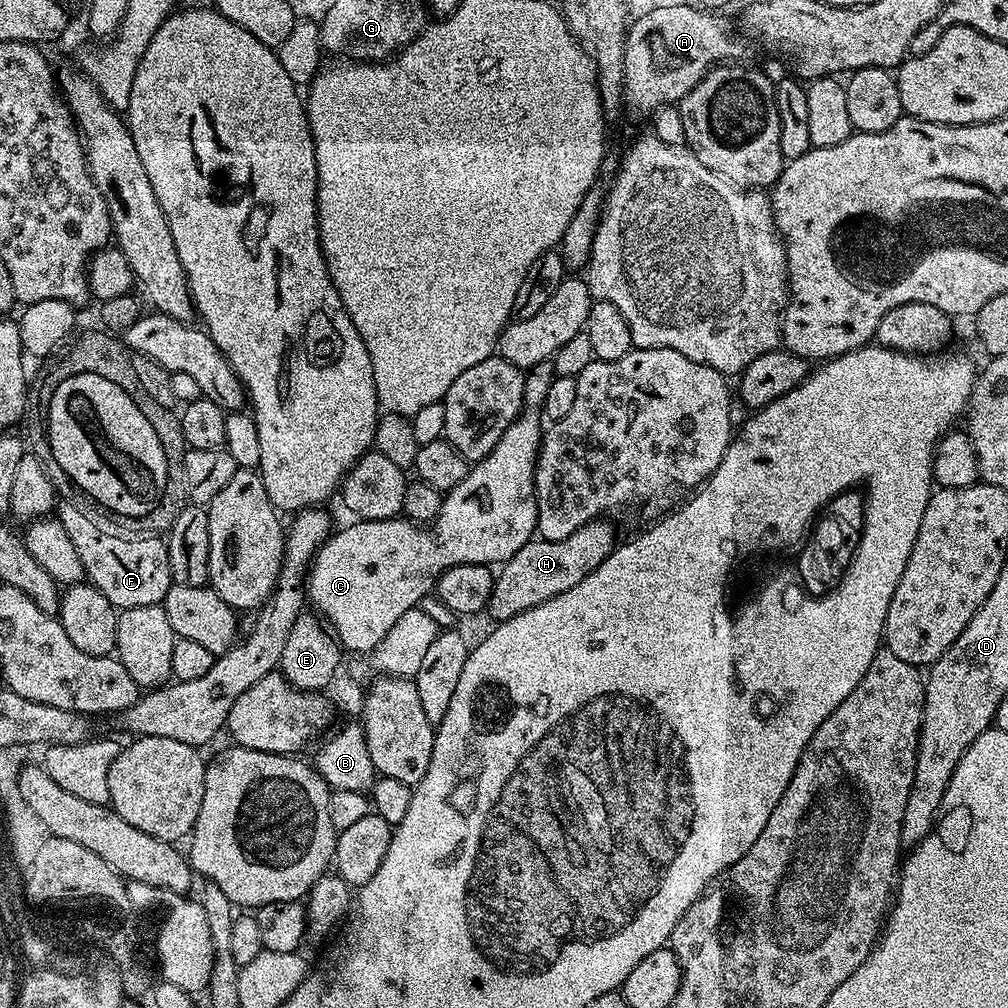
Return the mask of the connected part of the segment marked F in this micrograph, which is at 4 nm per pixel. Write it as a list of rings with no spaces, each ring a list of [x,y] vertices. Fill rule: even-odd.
[[[65,502],[60,506],[58,519],[66,534],[70,534],[74,550],[78,550],[87,583],[98,589],[118,610],[163,605],[173,582],[168,565],[168,545],[159,535],[136,534],[131,537],[133,540],[127,540],[124,534],[102,534],[82,510],[76,510]]]

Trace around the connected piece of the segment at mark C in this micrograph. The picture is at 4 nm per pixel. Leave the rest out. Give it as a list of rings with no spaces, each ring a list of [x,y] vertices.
[[[551,363],[535,364],[524,372],[524,406],[515,422],[508,427],[506,434],[498,438],[498,446],[486,454],[486,458],[475,461],[469,467],[466,478],[458,482],[444,496],[440,513],[427,526],[421,526],[407,518],[395,520],[361,520],[349,528],[333,531],[325,544],[321,544],[312,559],[312,567],[306,577],[306,600],[313,604],[327,627],[334,633],[341,649],[367,654],[386,636],[386,630],[406,614],[406,610],[417,607],[424,595],[431,593],[436,580],[448,568],[459,564],[503,565],[522,546],[537,535],[536,491],[534,474],[536,459],[540,453],[540,441],[545,429],[542,427],[542,412],[546,402],[546,390],[554,382],[556,371]]]

